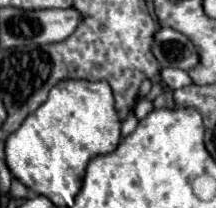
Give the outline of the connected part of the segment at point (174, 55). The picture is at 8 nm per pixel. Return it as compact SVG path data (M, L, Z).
M161 27L153 35L151 53L161 67L179 67L187 71L199 61L195 45L183 33L169 27Z

